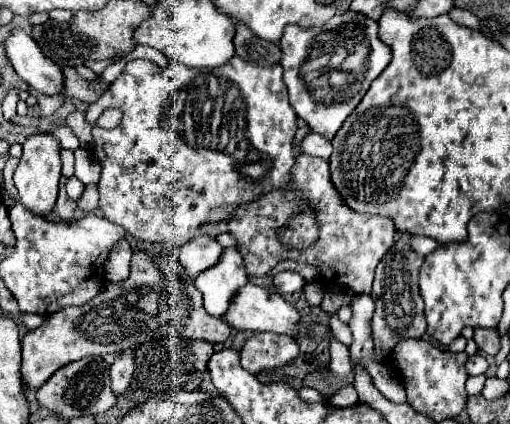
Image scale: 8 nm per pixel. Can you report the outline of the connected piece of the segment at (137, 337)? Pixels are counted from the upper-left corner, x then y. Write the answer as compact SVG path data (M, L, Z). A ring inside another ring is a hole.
M133 257L131 261L131 273L125 281L113 283L105 281L103 291L99 291L87 305L79 307L63 307L57 313L51 313L45 317L43 325L29 331L21 339L21 377L25 387L41 387L57 369L61 369L67 363L79 361L89 355L109 355L109 353L123 353L125 349L135 349L139 345L151 343L155 339L175 335L181 339L203 339L215 343L225 343L231 337L231 327L217 317L211 317L201 303L199 291L195 289L193 281L179 281L179 279L167 279L161 275L159 269L155 269L149 261L139 261Z

